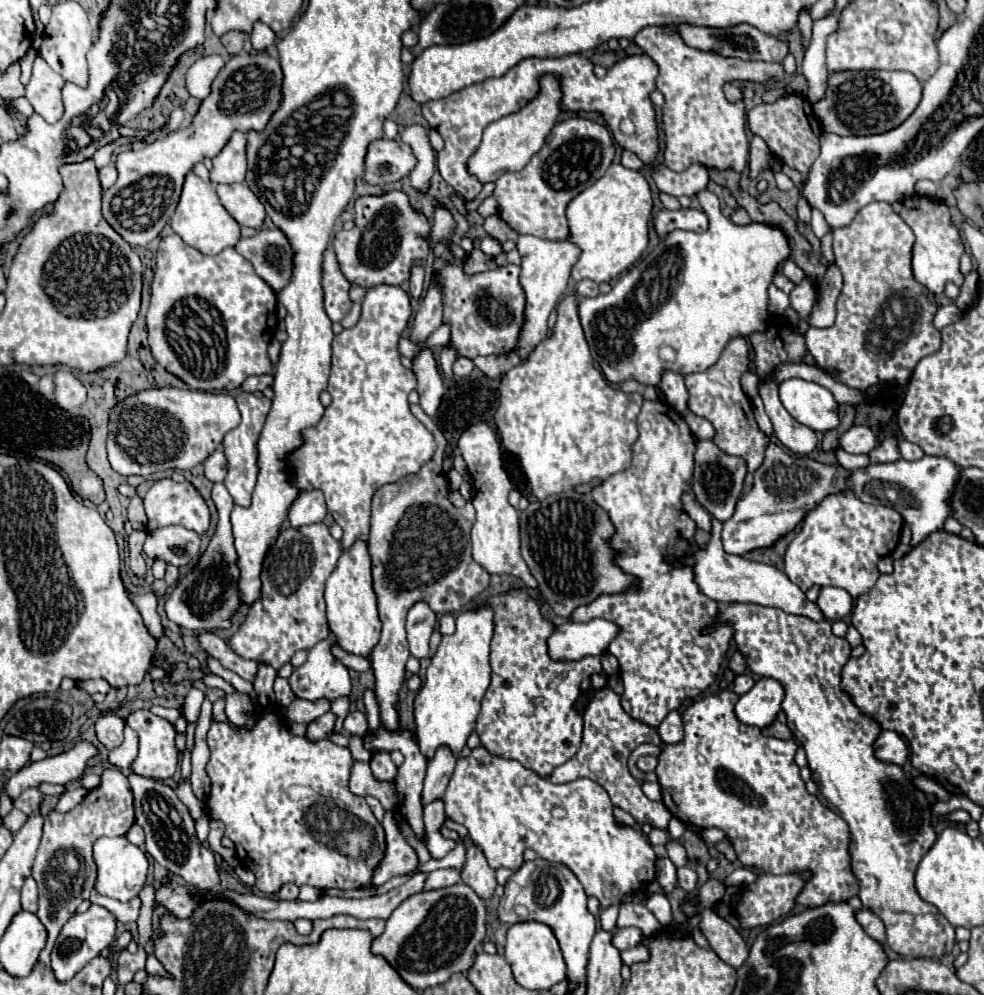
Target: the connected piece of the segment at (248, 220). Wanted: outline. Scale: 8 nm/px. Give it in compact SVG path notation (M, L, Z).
M219 183L215 185L221 205L239 223L259 229L265 219L263 203L249 191L247 183Z

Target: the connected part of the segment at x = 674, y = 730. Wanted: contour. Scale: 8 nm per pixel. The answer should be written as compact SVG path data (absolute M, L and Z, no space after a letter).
M671 711L665 717L665 721L659 725L657 733L665 743L681 743L681 739L683 739L683 723L681 723L679 713Z

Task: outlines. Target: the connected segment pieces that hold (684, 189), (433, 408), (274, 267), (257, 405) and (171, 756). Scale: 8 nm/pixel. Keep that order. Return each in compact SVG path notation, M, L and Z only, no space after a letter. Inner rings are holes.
M699 163L691 165L683 173L675 173L675 171L667 169L665 165L655 167L653 179L655 179L661 193L667 193L667 195L673 195L673 197L681 197L681 195L691 197L691 195L703 191L705 185L709 183L707 169L703 165L699 165Z
M423 347L417 353L417 357L411 359L411 363L413 363L413 373L417 377L417 393L421 397L419 405L429 417L435 417L441 397L445 393L445 387L443 387L437 361L433 357L433 351L429 347Z
M261 229L257 235L241 239L235 249L275 293L287 287L293 275L293 247L281 229Z
M239 393L235 399L237 399L237 405L241 409L243 419L241 419L241 425L235 427L233 431L229 431L223 439L223 451L225 451L227 461L229 461L227 477L225 477L223 483L229 489L229 493L231 493L231 497L235 499L237 505L249 507L251 493L253 493L253 487L255 487L255 481L257 481L257 439L259 439L261 427L265 423L265 417L269 413L271 401L265 399L265 397L257 397L253 393Z
M147 709L133 711L127 717L127 725L139 735L139 755L133 761L131 771L157 781L173 777L179 761L173 725Z

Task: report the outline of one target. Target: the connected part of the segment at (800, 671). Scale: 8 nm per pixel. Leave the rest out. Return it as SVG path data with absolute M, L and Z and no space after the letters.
M733 603L723 607L719 611L719 621L733 623L735 643L739 651L747 657L749 669L759 677L773 677L785 687L783 711L787 715L787 727L791 729L793 739L807 751L811 777L819 787L819 801L835 811L839 817L843 817L849 825L851 865L853 873L861 883L859 899L863 907L879 915L885 923L887 947L907 959L939 959L949 953L955 945L955 929L931 903L923 901L915 889L917 865L937 839L937 833L931 827L931 803L927 801L927 795L911 783L911 779L899 765L881 763L873 755L873 741L877 739L881 729L873 719L861 715L847 697L847 693L843 693L841 689L841 669L851 657L851 647L847 639L835 637L827 619L815 623L809 617L789 615L781 609L755 603Z

